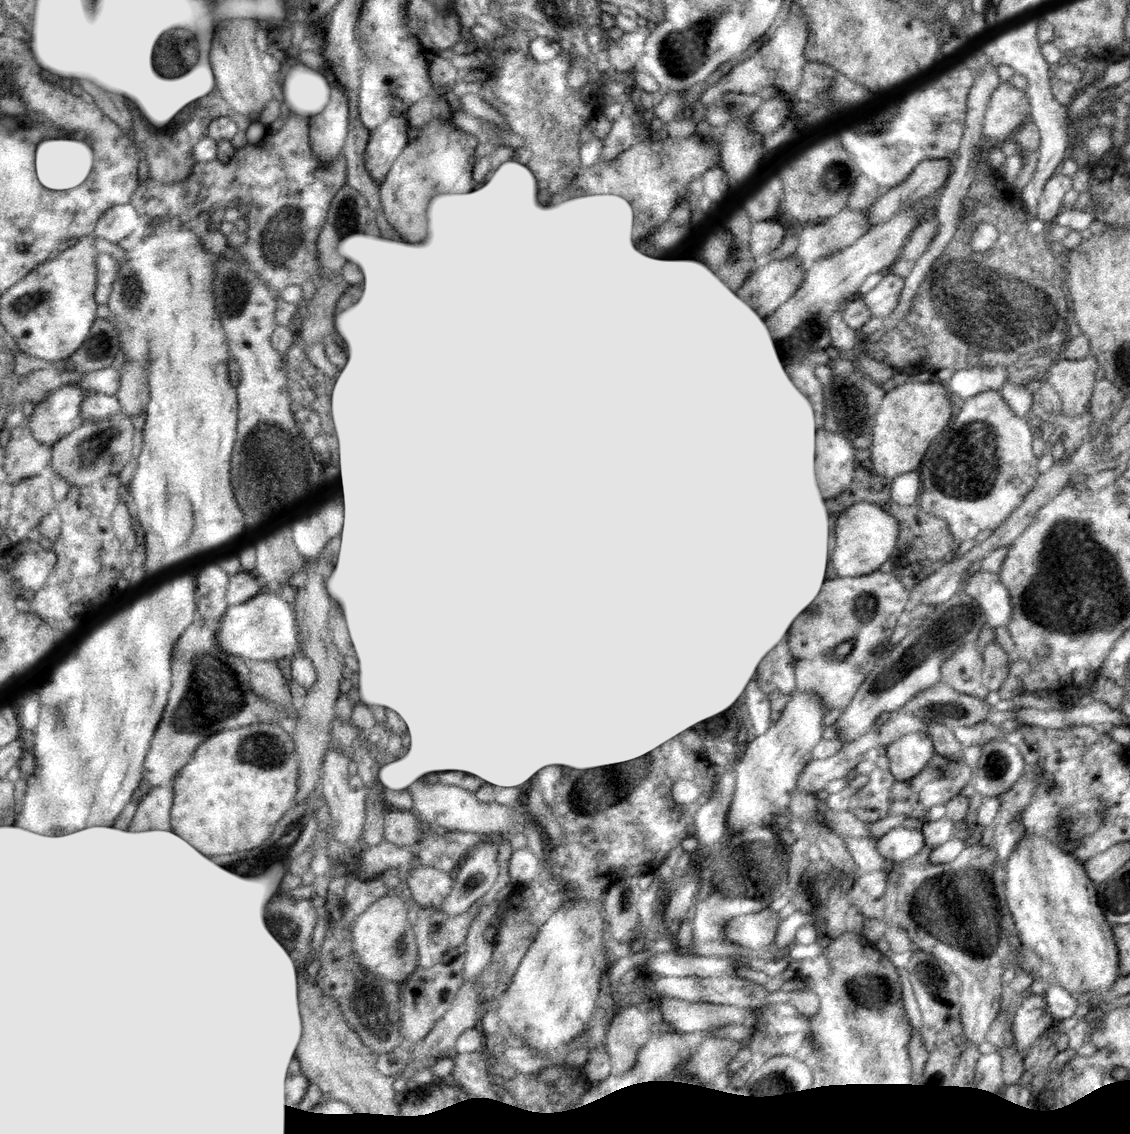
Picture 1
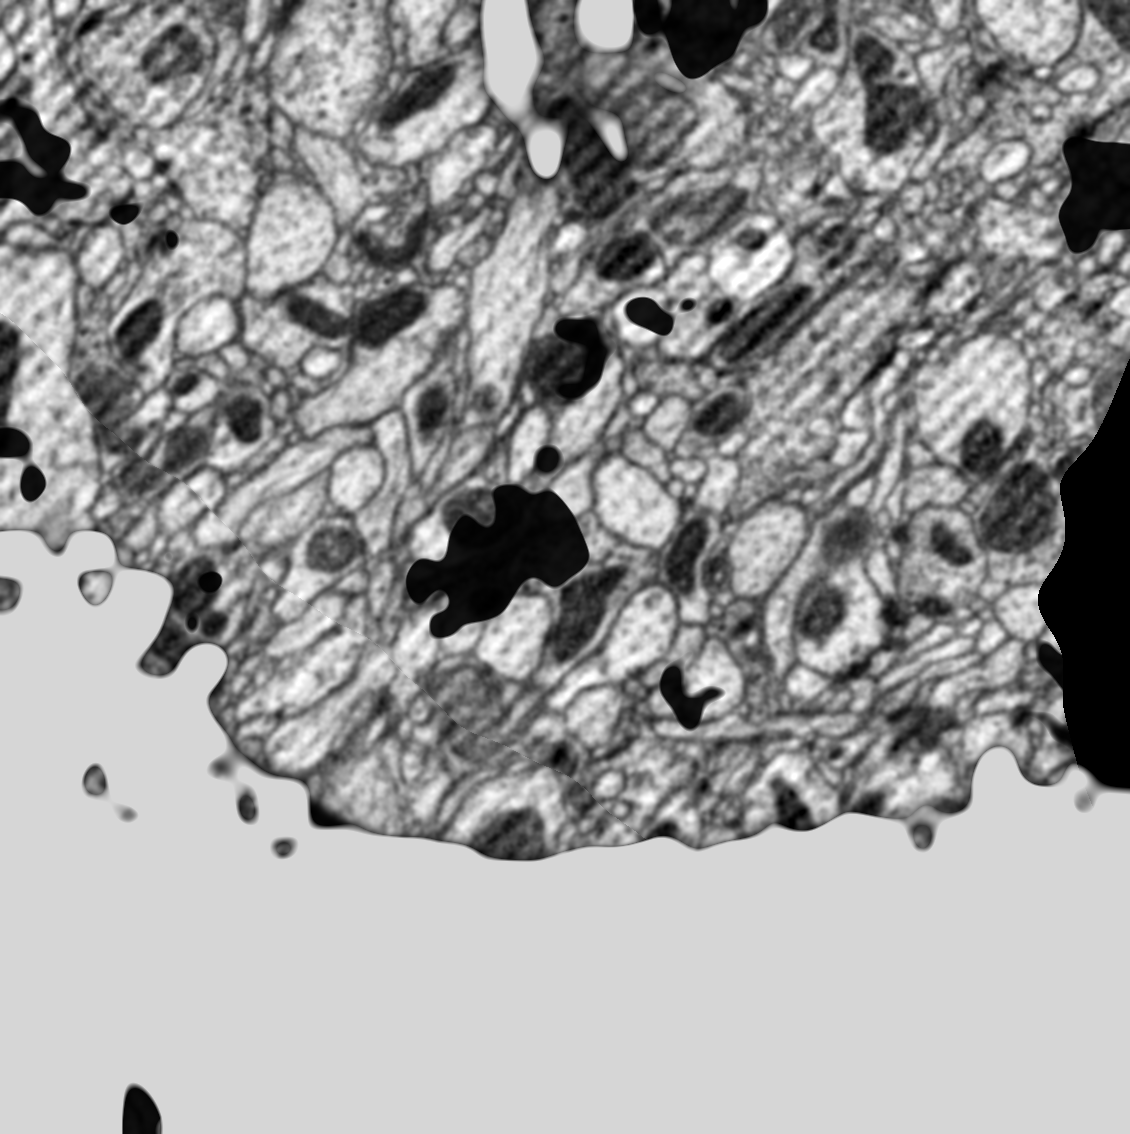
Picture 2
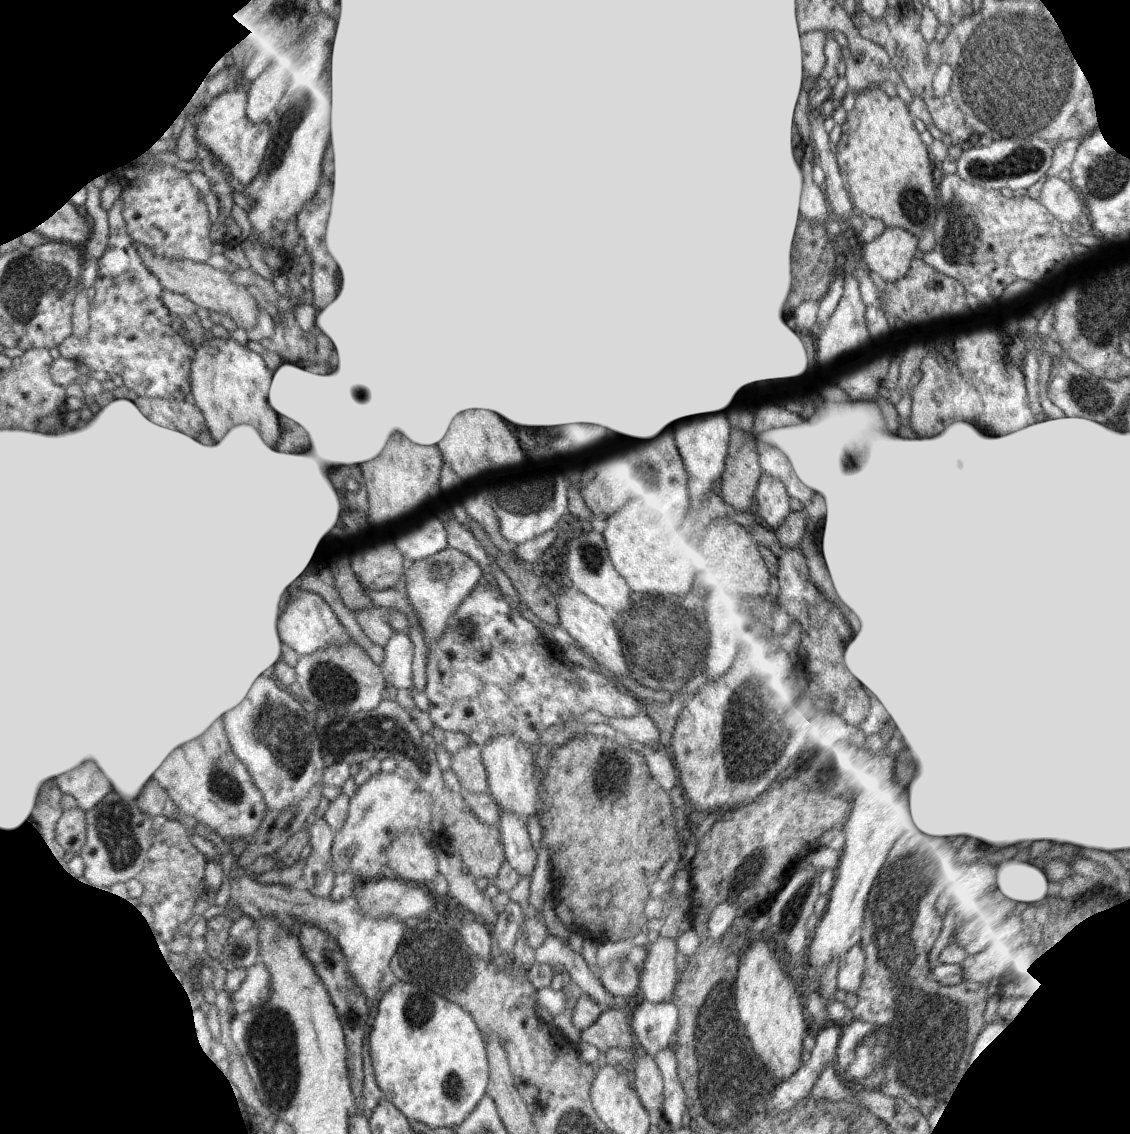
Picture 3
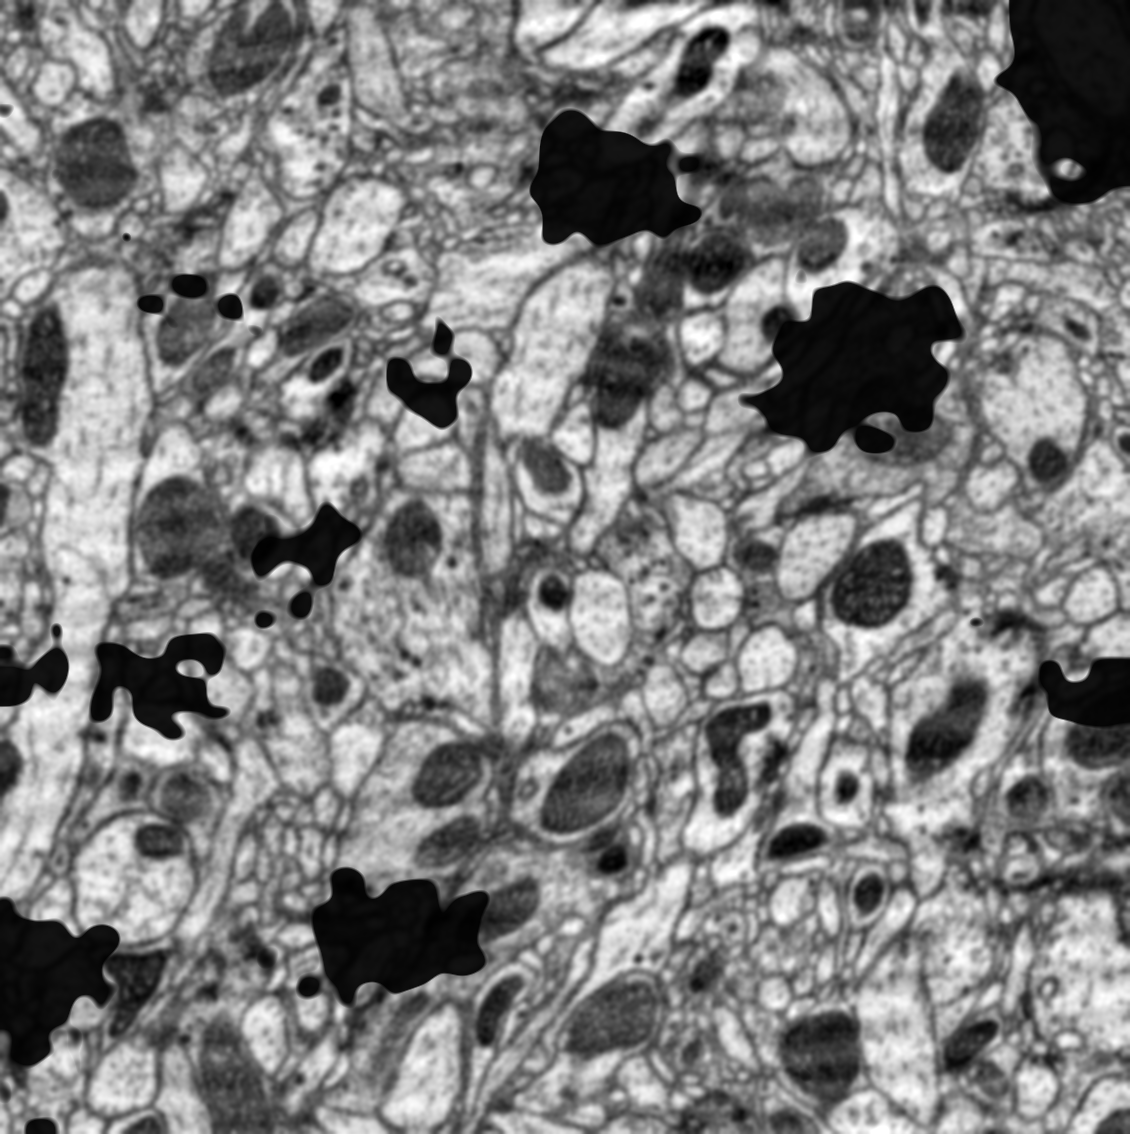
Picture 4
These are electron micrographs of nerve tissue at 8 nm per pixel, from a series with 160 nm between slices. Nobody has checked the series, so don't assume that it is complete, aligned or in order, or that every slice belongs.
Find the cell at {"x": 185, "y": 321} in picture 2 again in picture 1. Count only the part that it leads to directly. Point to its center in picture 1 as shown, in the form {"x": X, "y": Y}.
{"x": 386, "y": 142}

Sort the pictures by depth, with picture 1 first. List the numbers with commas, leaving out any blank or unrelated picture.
1, 4, 3, 2

